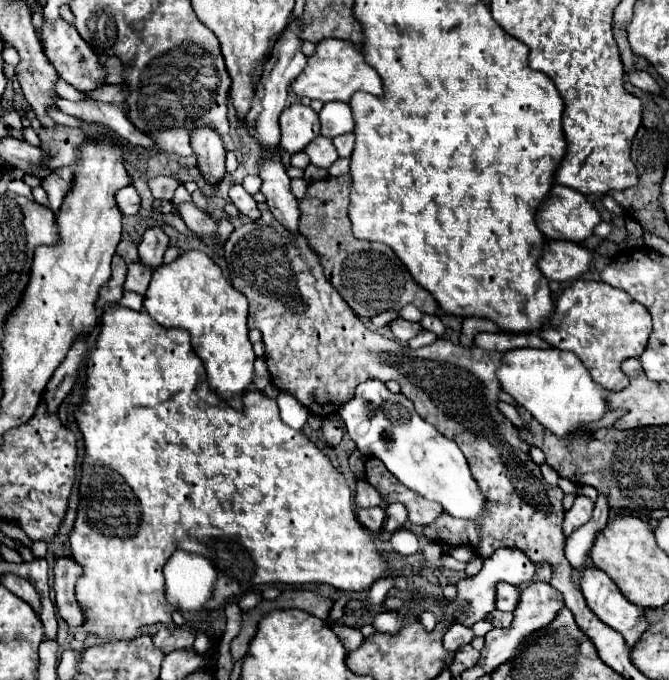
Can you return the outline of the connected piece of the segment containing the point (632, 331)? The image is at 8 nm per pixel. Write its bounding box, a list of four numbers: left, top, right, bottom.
[539,280,651,392]

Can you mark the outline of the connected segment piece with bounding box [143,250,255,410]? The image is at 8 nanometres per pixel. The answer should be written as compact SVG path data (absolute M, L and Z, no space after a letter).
M199 250L183 252L175 262L167 266L163 264L153 272L151 284L145 292L143 308L163 328L185 328L191 334L191 346L207 370L209 386L221 398L229 400L235 410L243 410L243 392L249 390L255 382L255 354L247 336L247 298L243 298L243 294L239 294L225 280L221 268Z

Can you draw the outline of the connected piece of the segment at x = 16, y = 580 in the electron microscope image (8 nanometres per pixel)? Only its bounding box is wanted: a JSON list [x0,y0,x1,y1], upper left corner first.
[1,574,41,614]

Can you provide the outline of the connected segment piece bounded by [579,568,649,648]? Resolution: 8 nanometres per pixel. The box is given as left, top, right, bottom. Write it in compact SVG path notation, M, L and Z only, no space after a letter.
M585 568L579 586L581 586L581 592L583 592L585 600L587 600L587 606L589 606L607 626L611 626L611 628L615 628L617 632L621 632L623 638L625 638L625 642L627 642L627 646L633 648L633 646L639 642L639 638L645 634L645 630L649 628L649 622L645 620L643 610L641 610L639 606L631 604L631 602L617 590L615 582L613 582L603 570L599 570L599 568Z

